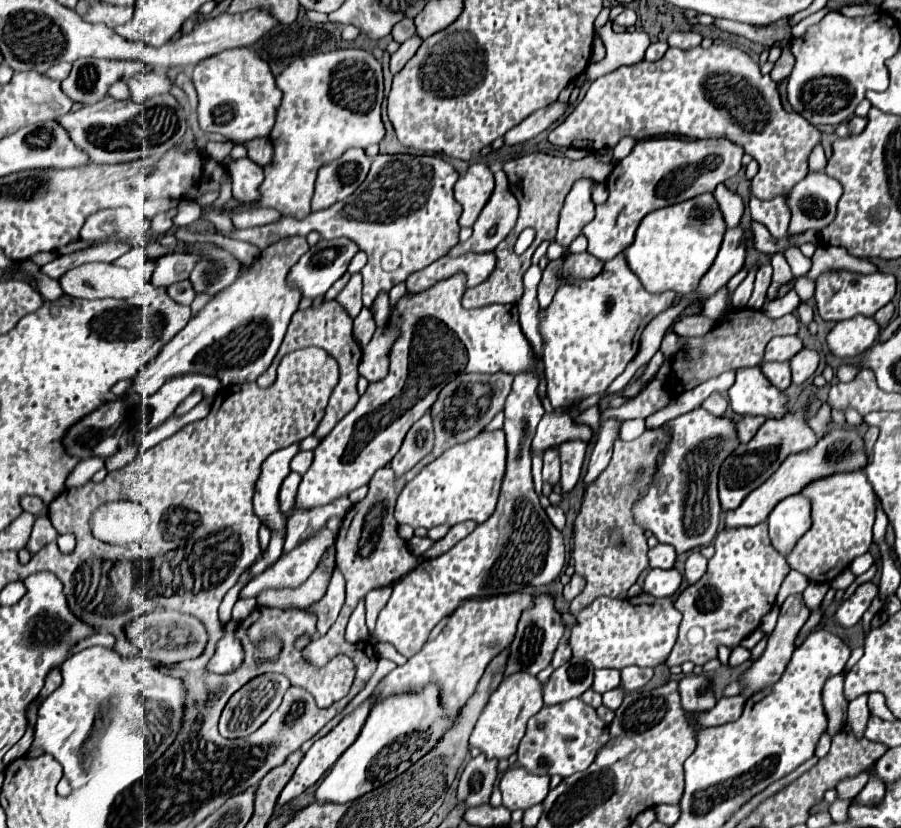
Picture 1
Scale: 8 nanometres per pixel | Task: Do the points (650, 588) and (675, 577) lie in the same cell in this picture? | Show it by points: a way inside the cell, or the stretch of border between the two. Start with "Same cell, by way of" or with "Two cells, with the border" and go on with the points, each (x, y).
Same cell, by way of (651, 580)

